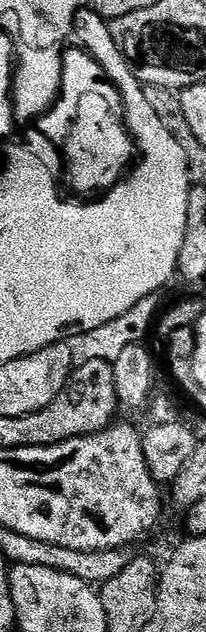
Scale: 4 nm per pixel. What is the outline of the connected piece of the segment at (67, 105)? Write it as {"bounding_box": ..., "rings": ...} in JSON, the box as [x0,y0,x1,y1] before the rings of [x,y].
{"bounding_box":[34,59,138,203],"rings":[[[95,59],[92,62],[92,71],[65,71],[62,75],[62,86],[58,88],[58,94],[56,97],[56,104],[54,109],[48,109],[46,115],[42,117],[34,118],[34,127],[36,127],[36,137],[34,137],[36,143],[42,143],[46,145],[51,151],[54,152],[56,159],[55,176],[60,179],[60,183],[55,185],[57,196],[62,195],[62,199],[70,199],[70,197],[84,197],[84,199],[100,199],[103,203],[113,200],[114,193],[120,190],[120,187],[124,187],[124,181],[130,181],[130,175],[136,172],[136,164],[138,162],[138,151],[134,146],[134,138],[132,132],[129,131],[127,124],[125,123],[125,110],[123,97],[120,95],[119,89],[109,79],[100,79],[100,75],[104,72],[102,65]]]}

